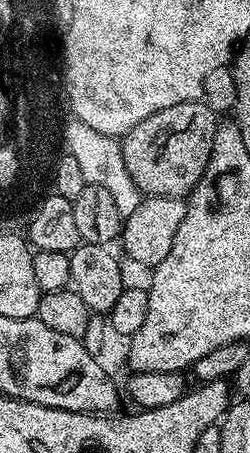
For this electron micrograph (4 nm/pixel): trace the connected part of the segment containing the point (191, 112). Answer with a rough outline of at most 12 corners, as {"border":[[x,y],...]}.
{"border":[[171,104],[120,144],[142,195],[185,198],[211,160],[218,115]]}

